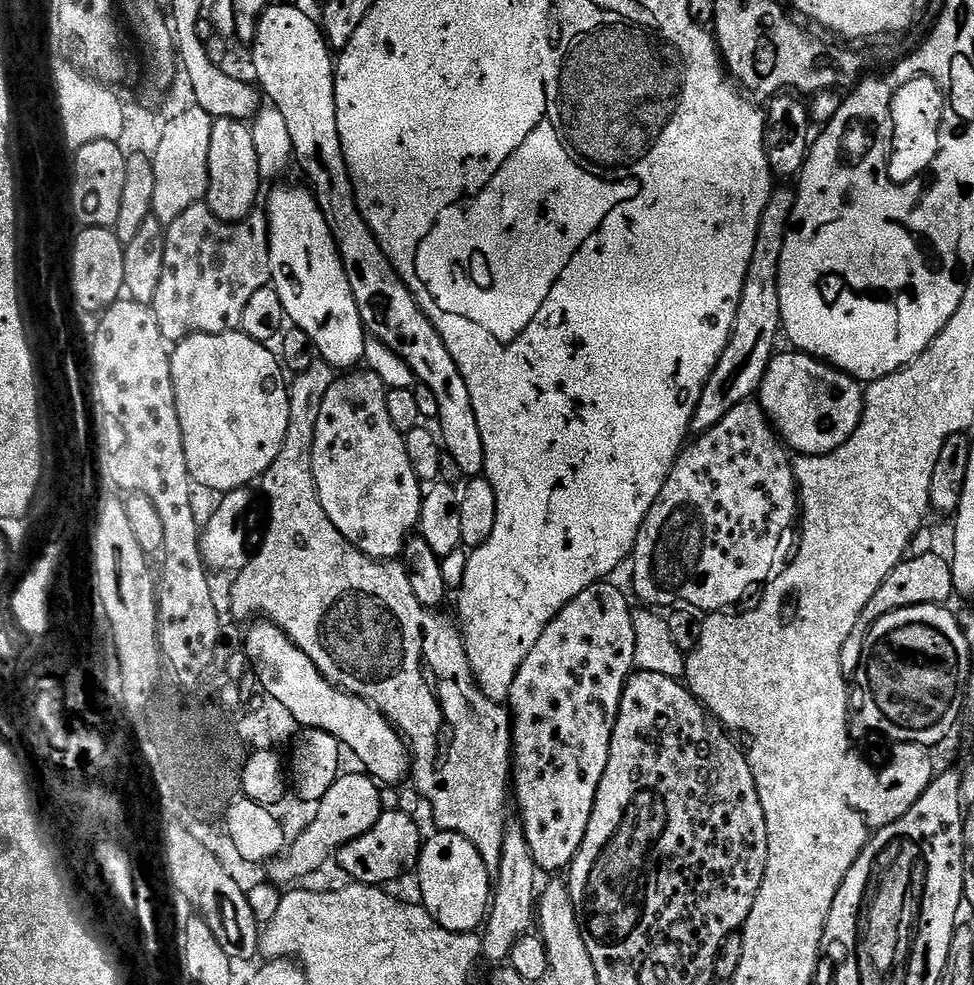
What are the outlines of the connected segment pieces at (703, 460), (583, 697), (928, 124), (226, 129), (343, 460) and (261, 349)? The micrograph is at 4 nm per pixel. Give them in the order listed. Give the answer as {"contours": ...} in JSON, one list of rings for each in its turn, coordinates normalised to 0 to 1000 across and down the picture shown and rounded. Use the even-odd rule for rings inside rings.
{"contours":[[[[775,405],[762,408],[737,428],[729,437],[718,440],[714,444],[715,448],[707,450],[694,464],[692,473],[680,493],[680,502],[671,510],[667,522],[657,535],[657,541],[653,547],[653,555],[649,558],[647,574],[649,573],[649,597],[653,600],[653,605],[658,609],[658,614],[666,618],[686,619],[691,615],[705,615],[715,617],[720,623],[730,623],[733,621],[742,621],[751,618],[751,613],[756,613],[768,599],[780,592],[782,589],[787,590],[797,579],[797,562],[801,550],[808,540],[809,535],[813,532],[813,526],[819,522],[819,496],[817,494],[817,477],[814,468],[811,466],[811,459],[803,450],[800,443],[797,442],[794,434],[789,428],[789,421],[784,419],[783,414]]],[[[628,591],[608,593],[598,599],[598,603],[585,610],[565,636],[556,640],[556,648],[548,652],[548,660],[540,664],[528,688],[528,696],[524,696],[520,712],[524,720],[528,769],[524,788],[528,793],[529,815],[530,812],[534,815],[532,831],[538,839],[544,867],[555,886],[578,886],[593,867],[598,851],[602,851],[614,794],[618,794],[626,765],[641,693],[651,681],[650,620],[650,614],[645,614],[644,607]]],[[[939,77],[934,83],[927,85],[918,95],[916,105],[916,153],[912,155],[912,180],[918,187],[932,187],[936,183],[945,183],[948,175],[961,165],[963,148],[965,147],[965,125],[969,115],[969,90],[953,77]]],[[[222,120],[216,132],[216,185],[211,206],[225,223],[242,227],[259,218],[267,199],[269,180],[265,169],[265,152],[261,152],[261,136],[252,123]]],[[[361,376],[346,381],[339,396],[335,396],[335,404],[331,404],[326,437],[322,441],[320,480],[331,518],[339,530],[343,530],[345,537],[381,569],[402,571],[414,561],[420,544],[428,539],[433,492],[417,462],[415,440],[407,436],[405,428],[400,428],[400,419],[396,416],[398,395],[399,391],[394,390],[388,380],[377,376]]],[[[248,335],[241,337],[229,337],[228,339],[203,339],[193,341],[184,346],[176,354],[177,383],[179,384],[179,400],[181,401],[181,415],[183,416],[183,428],[187,432],[187,453],[191,457],[191,473],[202,492],[215,495],[221,502],[239,499],[245,495],[255,495],[259,490],[266,488],[271,478],[285,465],[285,457],[290,457],[290,449],[294,445],[294,432],[298,432],[298,408],[296,407],[297,391],[292,390],[293,375],[285,364],[284,358],[278,357],[273,351],[261,347]]]]}

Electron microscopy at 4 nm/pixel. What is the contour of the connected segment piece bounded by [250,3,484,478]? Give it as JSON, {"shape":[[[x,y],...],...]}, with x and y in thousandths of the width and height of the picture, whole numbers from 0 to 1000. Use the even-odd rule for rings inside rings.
{"shape":[[[283,4],[272,8],[270,14],[267,16],[266,22],[263,24],[263,40],[259,42],[257,46],[257,52],[259,52],[259,69],[263,72],[263,78],[261,78],[262,84],[265,86],[268,94],[273,98],[274,105],[278,107],[280,111],[285,115],[286,121],[291,123],[292,132],[296,135],[298,144],[300,145],[300,158],[302,159],[302,166],[312,174],[312,179],[315,190],[318,192],[321,199],[323,199],[326,209],[331,213],[331,221],[335,221],[335,229],[339,229],[339,238],[345,240],[345,249],[347,250],[347,258],[351,262],[351,270],[355,274],[355,282],[359,282],[359,294],[363,294],[363,307],[368,311],[368,319],[372,323],[374,328],[375,338],[379,342],[382,341],[390,349],[395,349],[397,356],[401,358],[408,366],[411,365],[424,378],[428,383],[426,384],[430,389],[433,389],[439,393],[446,399],[446,404],[450,404],[450,443],[454,448],[455,458],[458,460],[459,466],[462,471],[465,471],[470,478],[476,482],[476,485],[489,485],[497,478],[497,458],[495,457],[495,441],[491,441],[491,424],[487,424],[487,412],[483,408],[483,396],[478,396],[478,388],[474,384],[474,380],[470,376],[470,372],[466,368],[466,363],[462,363],[462,355],[458,355],[458,351],[454,347],[454,343],[439,323],[435,316],[429,311],[429,307],[424,303],[423,296],[415,288],[413,281],[408,278],[407,273],[402,271],[400,265],[398,265],[398,259],[392,254],[392,250],[386,245],[386,240],[380,234],[380,229],[376,225],[376,221],[372,221],[370,216],[370,210],[366,204],[366,198],[363,197],[363,189],[361,188],[361,182],[357,176],[357,170],[355,169],[355,160],[351,156],[351,140],[347,140],[347,120],[345,119],[345,67],[343,64],[342,50],[337,48],[336,41],[333,40],[333,34],[330,25],[324,24],[311,12],[308,8],[303,8],[300,4]]]}

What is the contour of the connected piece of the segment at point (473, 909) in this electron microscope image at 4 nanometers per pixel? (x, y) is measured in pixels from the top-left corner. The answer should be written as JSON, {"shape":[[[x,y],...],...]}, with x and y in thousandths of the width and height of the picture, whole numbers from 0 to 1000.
{"shape":[[[449,844],[434,854],[429,874],[429,886],[431,885],[431,910],[433,921],[451,936],[453,942],[463,946],[488,946],[498,937],[503,926],[503,911],[507,905],[503,896],[503,882],[491,867],[491,863],[474,847]]]}

